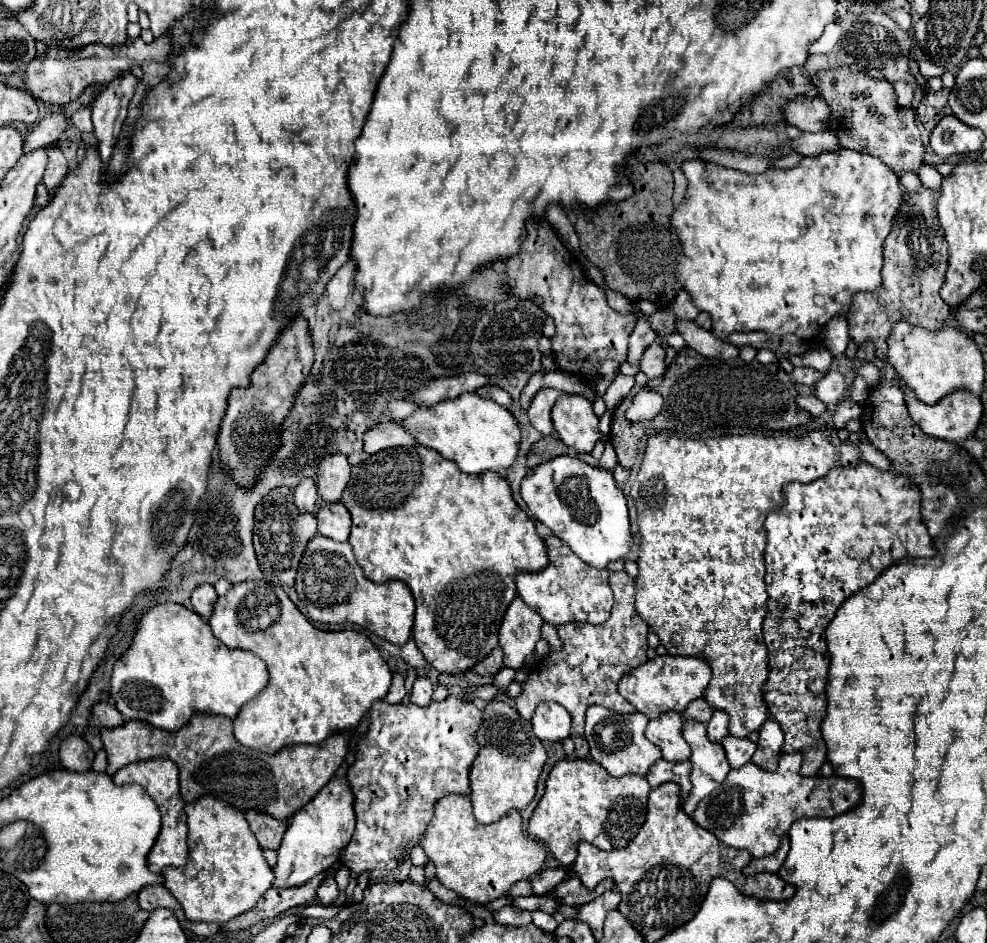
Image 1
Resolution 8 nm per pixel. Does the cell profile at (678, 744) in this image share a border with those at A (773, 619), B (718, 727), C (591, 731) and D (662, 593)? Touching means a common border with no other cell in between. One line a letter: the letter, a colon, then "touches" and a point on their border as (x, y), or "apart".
A: apart
B: apart
C: touches (650, 740)
D: apart

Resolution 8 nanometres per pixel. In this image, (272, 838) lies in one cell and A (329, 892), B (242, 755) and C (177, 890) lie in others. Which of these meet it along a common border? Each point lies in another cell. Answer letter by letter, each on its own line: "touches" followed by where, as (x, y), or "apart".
A: apart
B: touches (266, 813)
C: touches (252, 830)

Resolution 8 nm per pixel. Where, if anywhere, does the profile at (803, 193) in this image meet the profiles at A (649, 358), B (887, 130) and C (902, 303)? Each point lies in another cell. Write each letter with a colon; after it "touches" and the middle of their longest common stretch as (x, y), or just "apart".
A: apart
B: touches (873, 156)
C: touches (881, 255)

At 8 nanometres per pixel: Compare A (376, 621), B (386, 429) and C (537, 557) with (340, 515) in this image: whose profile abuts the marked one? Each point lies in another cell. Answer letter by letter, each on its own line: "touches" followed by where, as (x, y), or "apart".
A: touches (330, 538)
B: apart
C: touches (350, 517)

